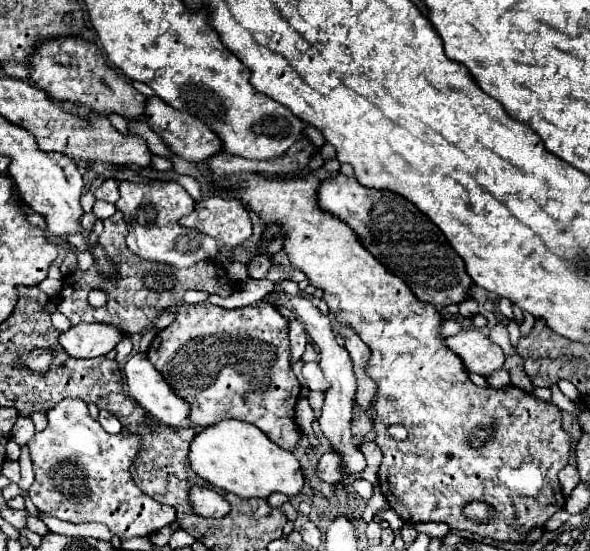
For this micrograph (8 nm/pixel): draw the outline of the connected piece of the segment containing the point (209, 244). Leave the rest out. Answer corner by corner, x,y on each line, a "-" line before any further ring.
130,180
120,182
120,200
116,208
126,216
130,232
126,236
128,248
142,260
164,262
174,268
190,268
200,260
212,260
218,254
218,244
214,238
184,230
179,224
180,218
194,211
194,198
176,182
152,182
136,184

